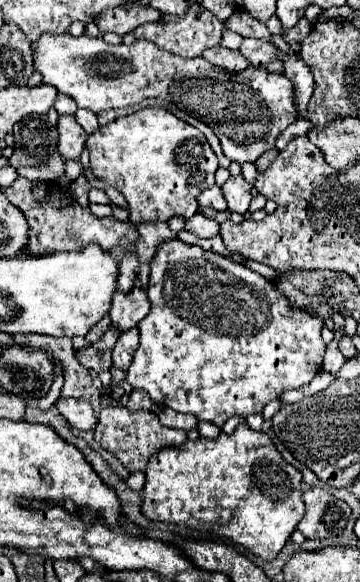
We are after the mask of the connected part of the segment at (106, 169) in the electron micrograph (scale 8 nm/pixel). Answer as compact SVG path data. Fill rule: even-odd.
M142 108L118 118L86 140L90 150L92 174L118 188L130 206L134 224L146 220L170 220L172 216L190 218L198 212L196 196L214 186L218 158L204 134L164 108Z

